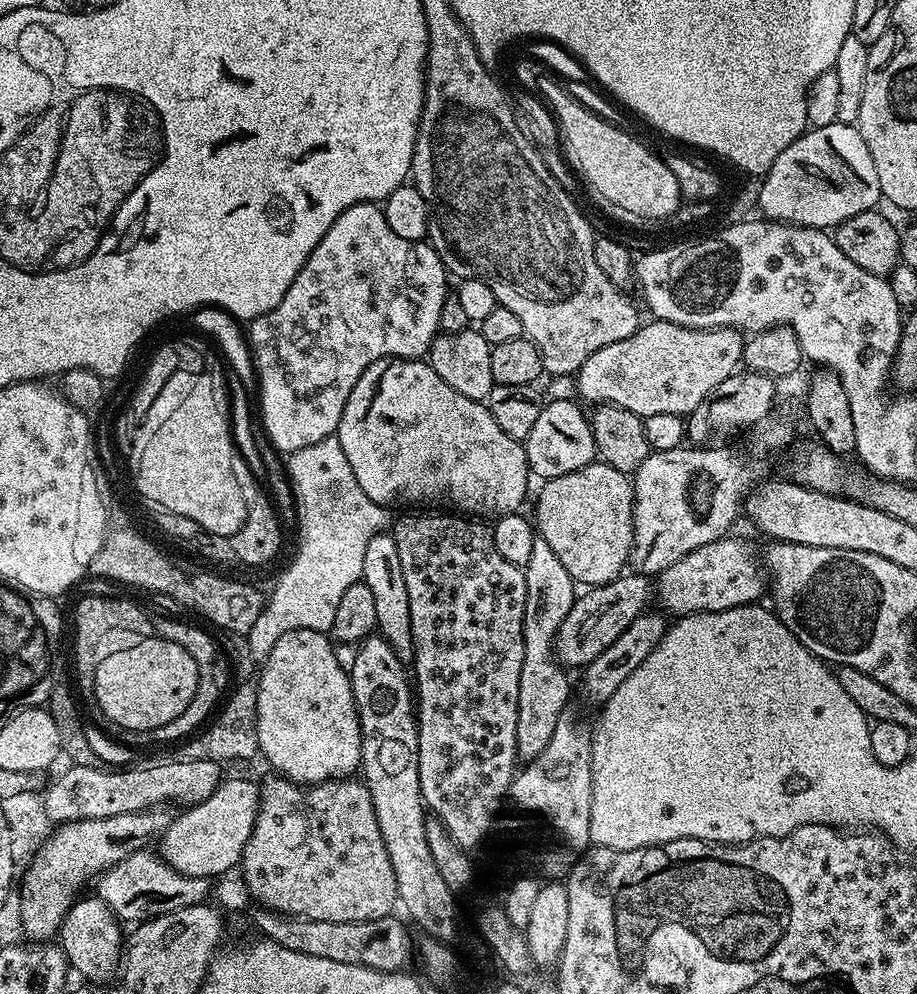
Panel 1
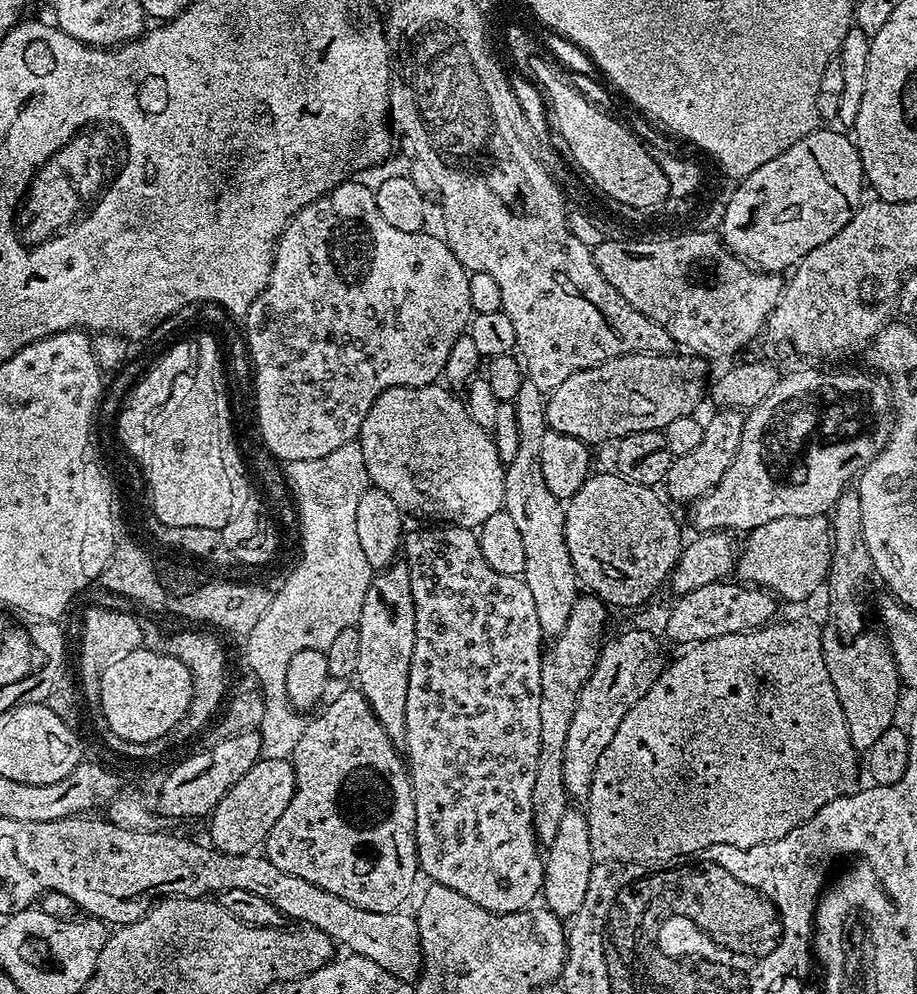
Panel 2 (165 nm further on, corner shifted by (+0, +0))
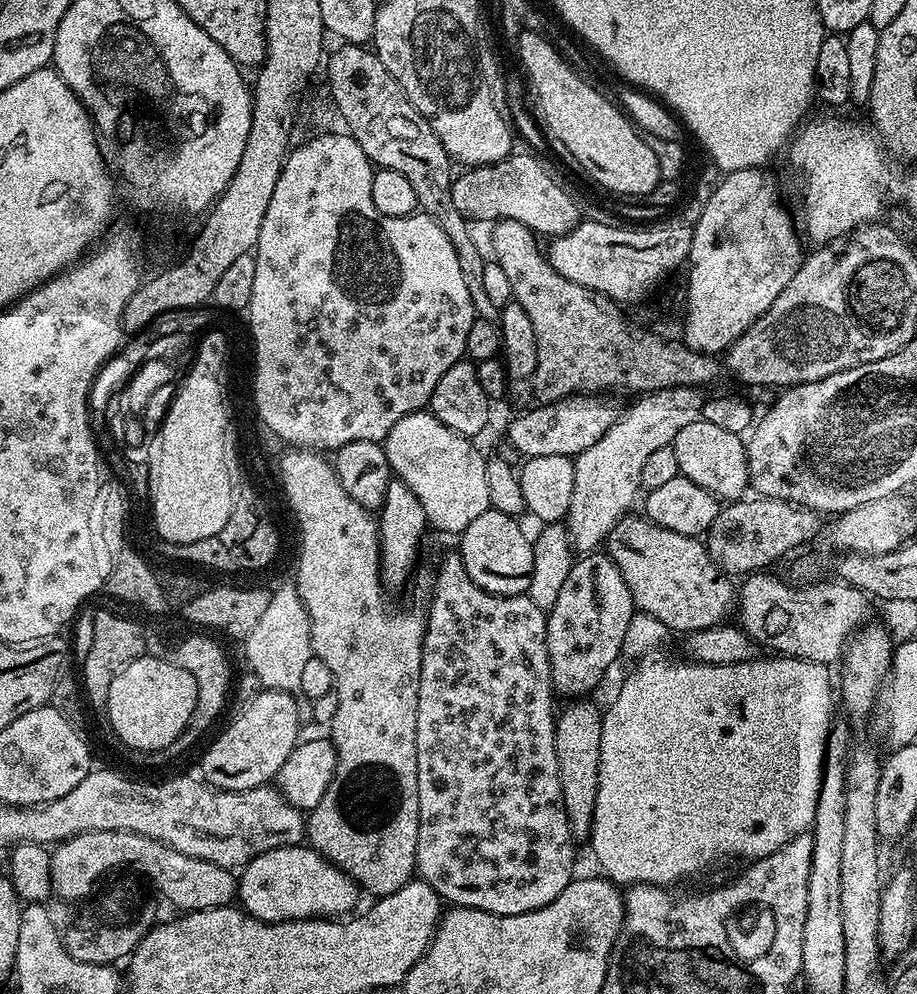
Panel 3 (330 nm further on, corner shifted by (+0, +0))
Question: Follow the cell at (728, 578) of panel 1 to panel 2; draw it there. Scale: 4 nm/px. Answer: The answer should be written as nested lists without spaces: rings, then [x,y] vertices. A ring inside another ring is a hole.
[[[827,515],[774,518],[774,522],[752,529],[745,540],[748,541],[743,541],[734,567],[743,583],[767,588],[781,601],[804,600],[825,587],[832,566],[832,534]]]

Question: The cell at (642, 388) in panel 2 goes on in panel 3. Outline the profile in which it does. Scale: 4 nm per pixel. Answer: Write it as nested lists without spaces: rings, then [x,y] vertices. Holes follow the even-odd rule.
[[[577,394],[566,400],[544,402],[539,406],[541,408],[532,406],[521,411],[524,413],[514,417],[508,424],[507,443],[524,458],[542,454],[562,454],[575,458],[582,454],[582,450],[586,450],[586,446],[594,446],[594,442],[598,442],[598,438],[610,430],[618,415],[608,398],[600,394]]]

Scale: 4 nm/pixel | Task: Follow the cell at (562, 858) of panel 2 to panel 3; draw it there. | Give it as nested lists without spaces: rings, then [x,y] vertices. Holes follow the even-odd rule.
[[[576,698],[564,709],[559,709],[556,716],[556,733],[554,734],[554,750],[558,758],[558,782],[562,786],[562,806],[566,810],[566,818],[570,822],[570,830],[577,841],[589,839],[594,822],[594,806],[598,802],[598,766],[602,750],[602,712],[591,704],[591,699]]]

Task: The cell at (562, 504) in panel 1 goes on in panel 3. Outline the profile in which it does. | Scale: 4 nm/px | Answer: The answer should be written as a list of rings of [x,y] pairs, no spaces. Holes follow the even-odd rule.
[[[625,514],[612,528],[606,541],[606,554],[618,566],[632,595],[632,603],[643,615],[658,618],[665,629],[687,634],[725,623],[724,615],[734,608],[734,584],[710,558],[705,541],[695,536],[674,534],[643,515]]]

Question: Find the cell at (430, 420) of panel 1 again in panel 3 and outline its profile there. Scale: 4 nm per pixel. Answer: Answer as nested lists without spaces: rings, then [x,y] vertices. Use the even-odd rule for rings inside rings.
[[[431,411],[411,412],[398,418],[382,443],[395,479],[406,482],[414,490],[433,529],[459,534],[478,514],[488,511],[491,500],[486,484],[485,453],[480,453],[469,437],[438,422]]]

